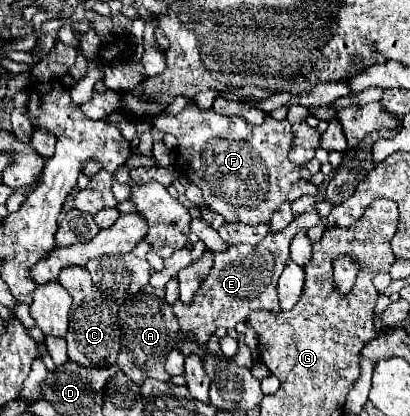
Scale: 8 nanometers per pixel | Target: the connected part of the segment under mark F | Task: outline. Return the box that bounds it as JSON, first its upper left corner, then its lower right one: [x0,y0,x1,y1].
[151,104,319,224]

